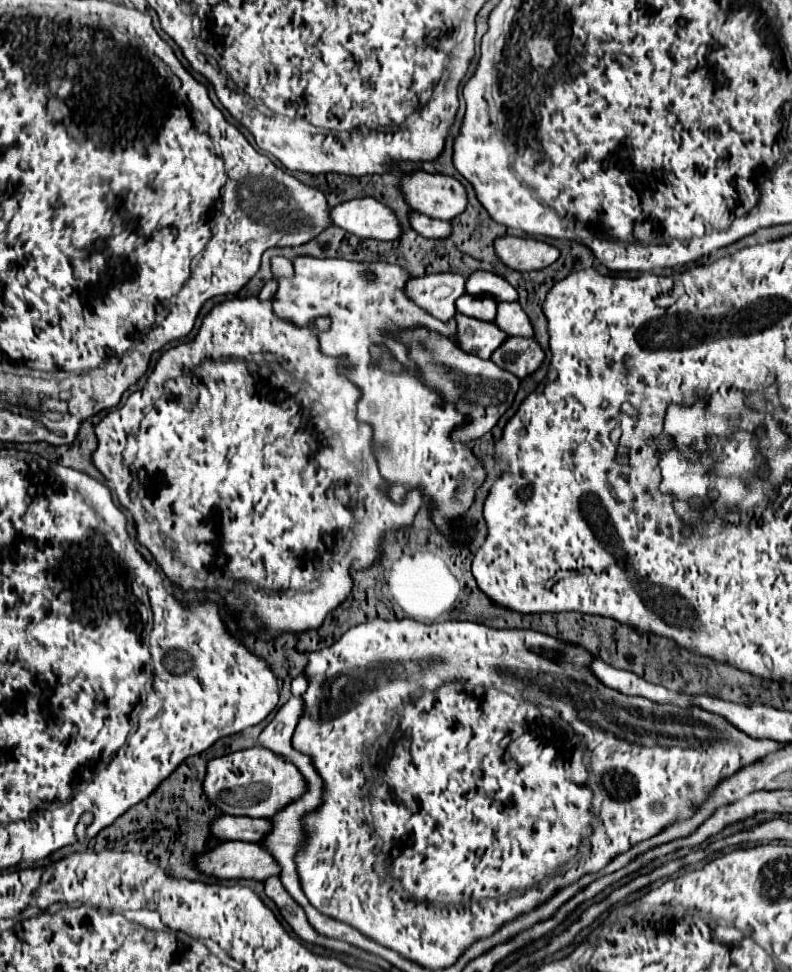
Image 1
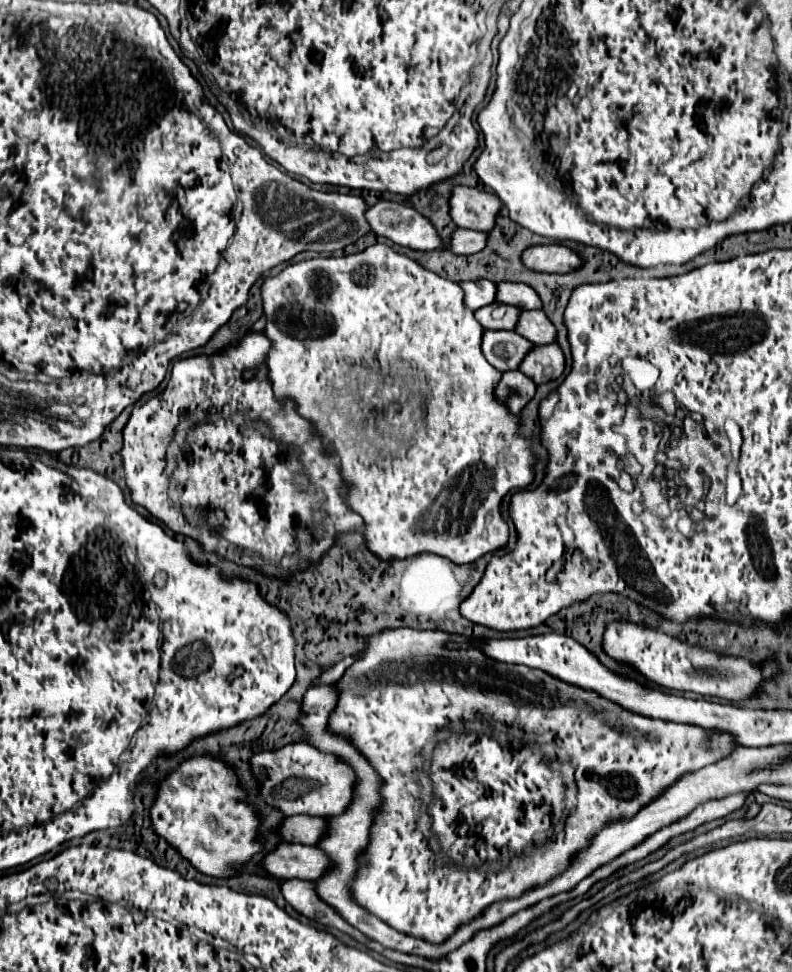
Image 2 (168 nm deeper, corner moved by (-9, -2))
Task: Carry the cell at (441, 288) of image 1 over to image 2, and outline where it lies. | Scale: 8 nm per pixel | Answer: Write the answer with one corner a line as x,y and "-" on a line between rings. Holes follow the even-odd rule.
480,279
480,281
462,281
460,283
462,291
464,291
464,303
468,309
476,309
476,307
484,307
490,305
490,301
494,301
496,295
496,285
490,283
488,279

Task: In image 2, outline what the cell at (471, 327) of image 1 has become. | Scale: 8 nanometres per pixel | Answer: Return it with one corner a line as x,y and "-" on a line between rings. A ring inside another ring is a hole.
484,331
482,337
482,353
498,371
518,369
530,347
534,345
516,331

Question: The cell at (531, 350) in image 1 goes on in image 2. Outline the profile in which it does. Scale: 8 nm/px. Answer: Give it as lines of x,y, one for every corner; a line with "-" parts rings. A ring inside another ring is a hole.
556,343
550,345
534,345
526,357
522,359
522,365
518,367
524,375
528,375
536,385
546,383
550,379
556,379
564,371
564,353

